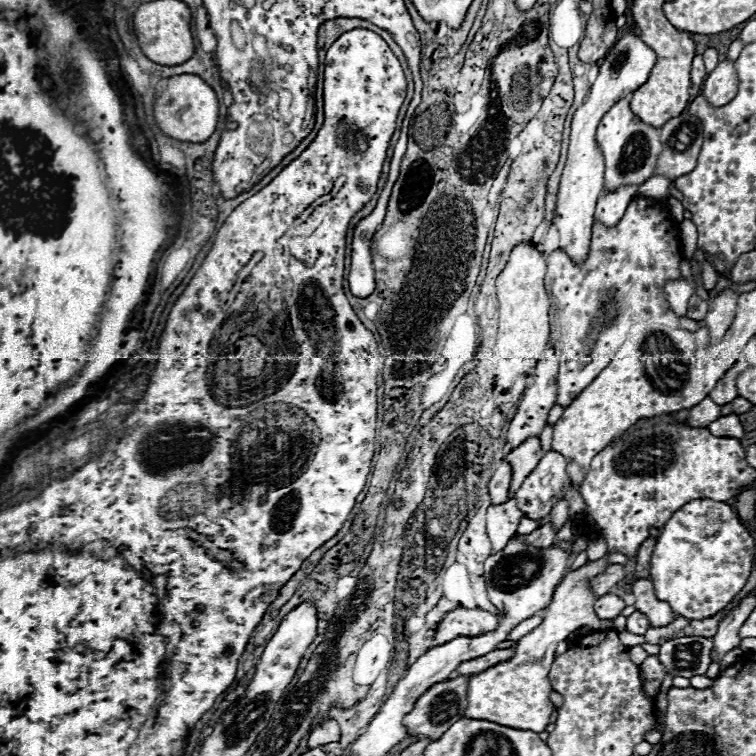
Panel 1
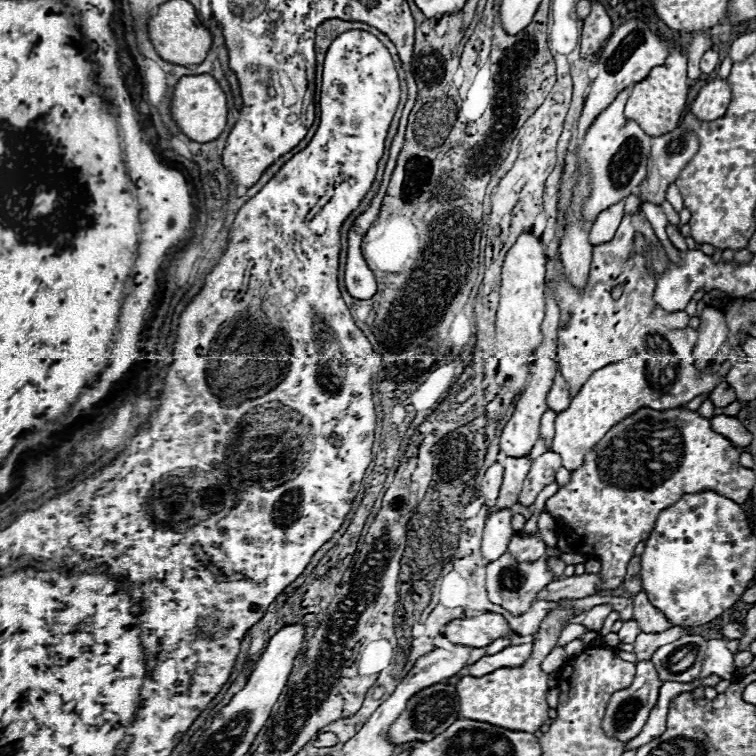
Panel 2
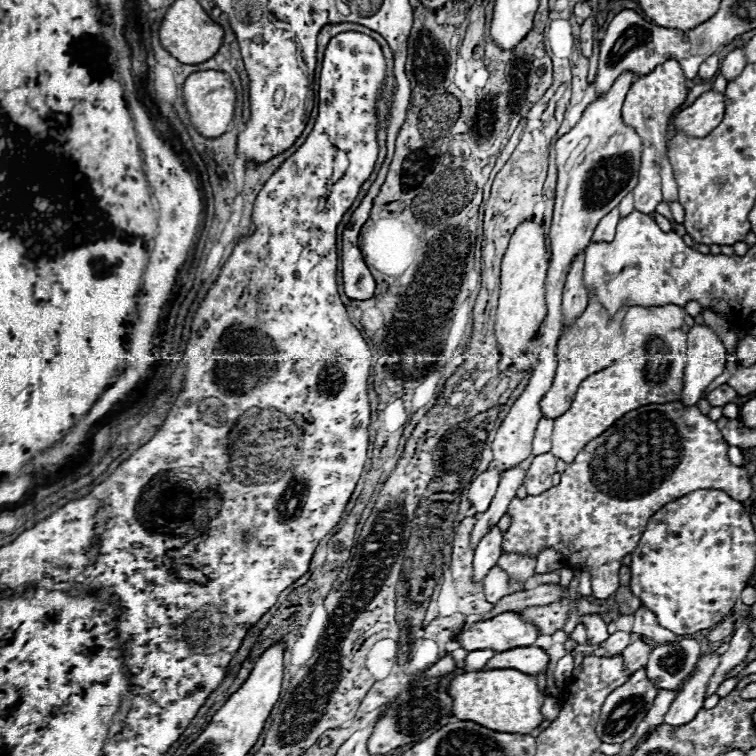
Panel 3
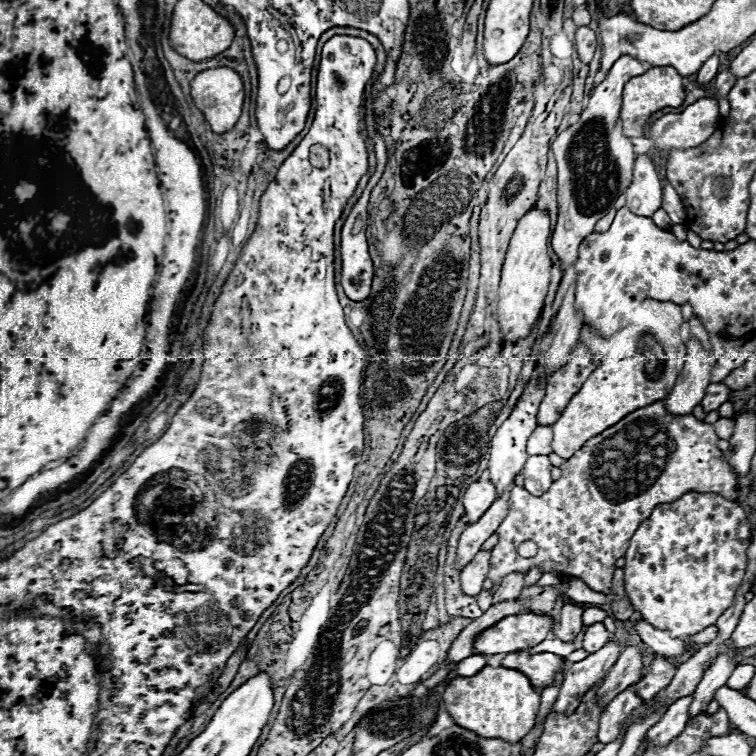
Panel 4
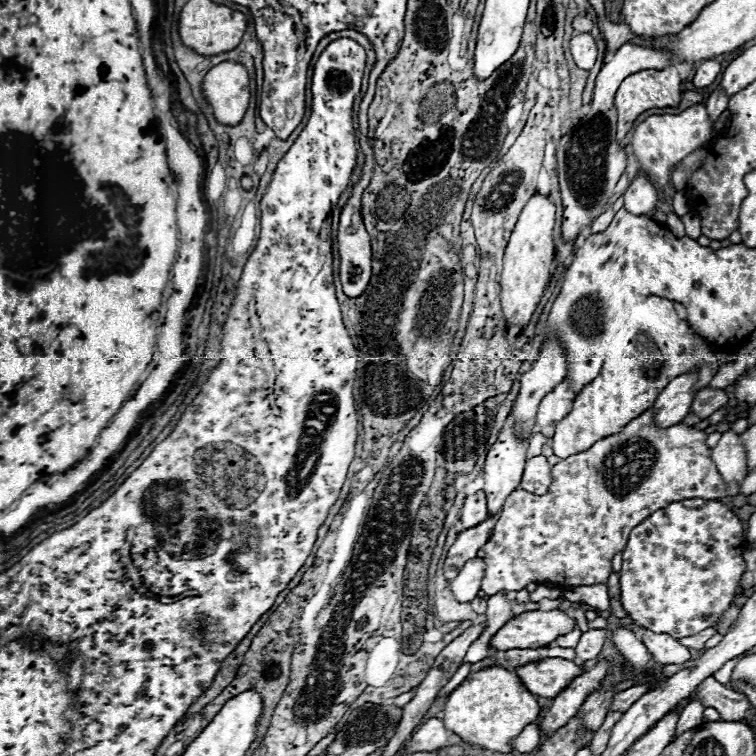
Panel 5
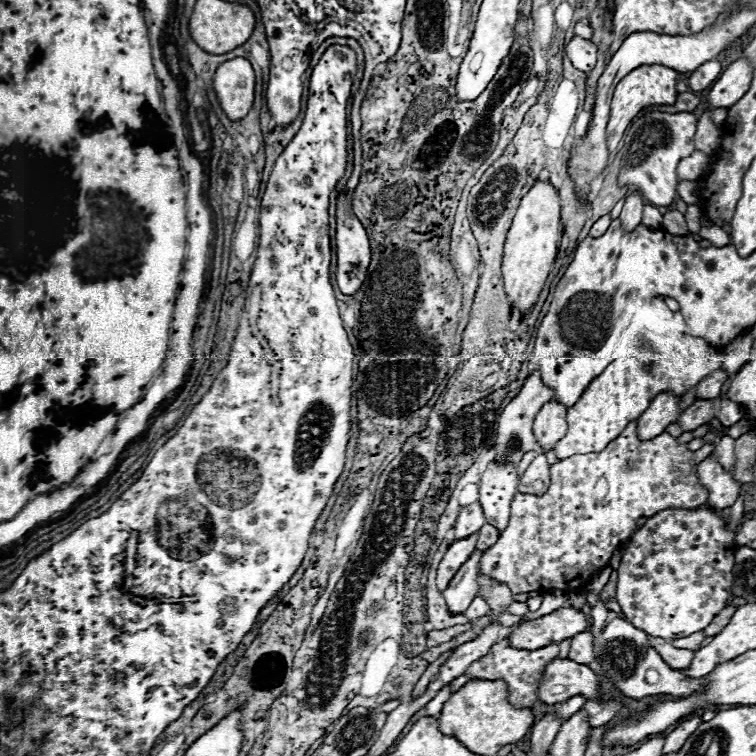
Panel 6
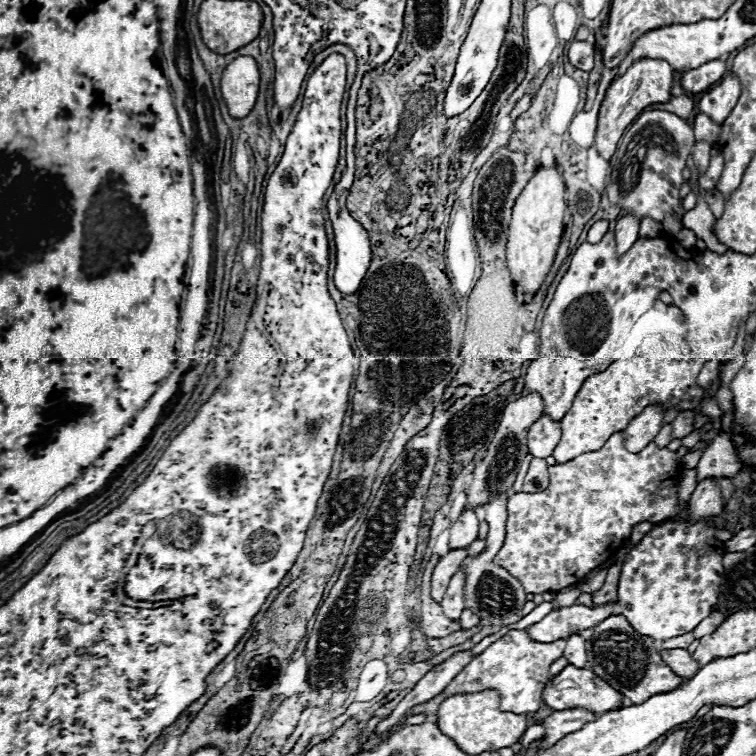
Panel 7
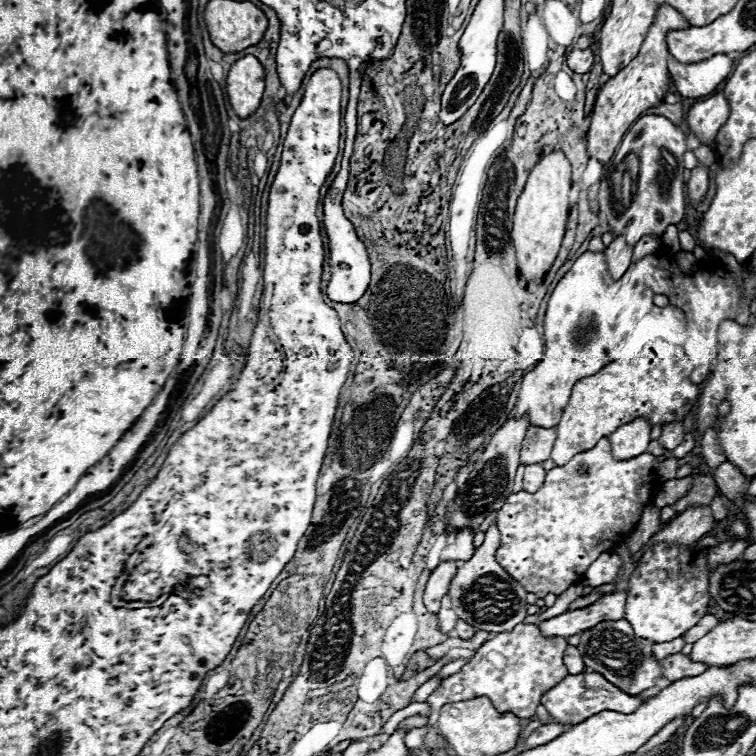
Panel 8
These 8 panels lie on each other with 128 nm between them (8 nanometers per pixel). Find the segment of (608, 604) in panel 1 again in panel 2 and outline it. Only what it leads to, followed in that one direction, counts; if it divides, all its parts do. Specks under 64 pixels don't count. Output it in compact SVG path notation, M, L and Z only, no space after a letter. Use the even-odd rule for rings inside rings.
M602 604L602 606L594 606L594 608L590 608L590 610L584 614L582 624L586 626L586 630L590 630L590 632L598 632L598 634L600 634L602 624L604 624L604 620L606 620L606 616L608 616L610 612L612 612L612 608L606 606L606 604Z

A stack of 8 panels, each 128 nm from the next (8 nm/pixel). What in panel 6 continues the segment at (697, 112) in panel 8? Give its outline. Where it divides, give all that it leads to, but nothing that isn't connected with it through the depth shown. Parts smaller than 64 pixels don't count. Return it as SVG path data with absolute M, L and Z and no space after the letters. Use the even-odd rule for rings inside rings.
M740 58L732 62L716 80L716 84L710 88L708 104L710 108L728 108L736 104L750 88L752 82L752 68L750 64Z

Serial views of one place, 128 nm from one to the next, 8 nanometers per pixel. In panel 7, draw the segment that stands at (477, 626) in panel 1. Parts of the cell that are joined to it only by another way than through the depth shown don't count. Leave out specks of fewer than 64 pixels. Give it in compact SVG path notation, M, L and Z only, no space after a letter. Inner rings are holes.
M612 602L604 606L574 604L568 608L552 610L540 622L532 624L528 628L528 634L536 642L554 642L560 638L570 638L572 634L578 634L586 628L594 628L598 622L606 620L612 614L614 614Z

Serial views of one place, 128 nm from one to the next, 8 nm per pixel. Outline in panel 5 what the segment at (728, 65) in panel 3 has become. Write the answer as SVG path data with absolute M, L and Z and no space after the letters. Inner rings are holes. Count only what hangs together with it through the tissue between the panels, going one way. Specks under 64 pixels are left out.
M720 88L710 94L710 98L708 98L708 102L706 102L706 110L708 110L708 118L710 118L712 124L714 124L714 122L720 118L720 114L726 110L726 104L728 104L728 96L726 96Z

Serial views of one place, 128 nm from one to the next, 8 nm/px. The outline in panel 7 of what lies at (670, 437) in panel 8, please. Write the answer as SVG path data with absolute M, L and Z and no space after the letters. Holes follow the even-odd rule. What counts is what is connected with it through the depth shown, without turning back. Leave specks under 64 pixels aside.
M684 410L676 416L676 420L672 422L672 438L678 440L678 438L684 438L688 436L694 428L692 428L692 422L694 422L694 410Z

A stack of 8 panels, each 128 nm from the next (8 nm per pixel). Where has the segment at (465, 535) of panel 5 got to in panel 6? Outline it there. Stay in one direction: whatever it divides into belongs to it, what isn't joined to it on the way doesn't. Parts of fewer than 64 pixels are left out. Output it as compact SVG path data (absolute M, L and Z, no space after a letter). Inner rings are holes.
M478 534L468 536L466 540L456 540L448 552L444 554L440 566L438 566L438 576L436 576L436 586L438 590L446 590L448 582L452 580L452 574L456 574L456 570L468 560L468 556L476 550L476 538Z

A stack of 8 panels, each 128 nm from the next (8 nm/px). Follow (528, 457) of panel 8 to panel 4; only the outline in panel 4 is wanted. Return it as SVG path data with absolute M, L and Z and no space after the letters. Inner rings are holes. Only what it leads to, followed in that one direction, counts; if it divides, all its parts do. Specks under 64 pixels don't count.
M576 346L568 358L568 362L556 370L548 382L546 382L546 394L540 402L540 414L538 424L540 426L552 426L556 418L566 410L572 394L580 390L580 386L586 382L588 374L602 362L602 358L594 358L588 354L584 346Z

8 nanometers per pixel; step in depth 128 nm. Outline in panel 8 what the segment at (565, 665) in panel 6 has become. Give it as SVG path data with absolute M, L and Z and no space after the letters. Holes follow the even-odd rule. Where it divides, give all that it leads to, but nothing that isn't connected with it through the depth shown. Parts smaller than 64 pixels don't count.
M582 672L582 674L568 674L562 682L558 682L554 688L550 688L544 694L544 706L550 712L552 720L564 722L564 724L576 724L584 718L598 714L600 710L620 710L622 714L630 714L632 710L638 710L646 700L638 696L624 694L620 688L612 686L602 674L596 672Z

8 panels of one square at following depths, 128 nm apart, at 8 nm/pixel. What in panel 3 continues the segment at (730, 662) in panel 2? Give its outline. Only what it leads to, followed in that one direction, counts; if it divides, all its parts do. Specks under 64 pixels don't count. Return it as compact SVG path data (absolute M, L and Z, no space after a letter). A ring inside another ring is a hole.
M708 652L708 654L704 654L700 658L696 674L684 684L678 698L672 702L668 714L664 716L664 724L668 724L668 726L684 726L684 722L690 722L696 716L696 712L704 704L708 678L712 676L714 668L718 666L718 658L720 656L716 652Z

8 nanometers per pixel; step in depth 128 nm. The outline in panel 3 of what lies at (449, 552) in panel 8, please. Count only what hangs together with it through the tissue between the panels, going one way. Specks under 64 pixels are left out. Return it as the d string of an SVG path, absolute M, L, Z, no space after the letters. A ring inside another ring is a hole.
M486 470L470 482L468 500L476 508L476 512L484 512L490 506L490 500L496 494L496 486L500 482L500 474L496 470Z

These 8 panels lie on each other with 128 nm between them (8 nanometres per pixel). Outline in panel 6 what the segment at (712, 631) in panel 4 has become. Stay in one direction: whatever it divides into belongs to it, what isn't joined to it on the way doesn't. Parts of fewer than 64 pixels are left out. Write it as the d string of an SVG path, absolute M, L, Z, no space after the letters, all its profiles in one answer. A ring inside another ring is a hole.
M696 632L696 634L684 636L684 638L676 638L676 640L672 640L672 644L674 646L680 646L680 648L686 648L686 650L698 650L702 640L704 640L704 634L702 632Z

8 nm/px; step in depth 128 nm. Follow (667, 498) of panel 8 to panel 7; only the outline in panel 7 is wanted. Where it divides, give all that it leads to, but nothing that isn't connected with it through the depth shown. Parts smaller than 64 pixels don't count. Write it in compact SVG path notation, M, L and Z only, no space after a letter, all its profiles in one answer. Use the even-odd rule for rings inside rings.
M722 432L718 438L712 440L712 444L702 454L698 466L696 466L696 478L722 478L722 476L734 476L742 470L742 460L738 458L730 436Z

